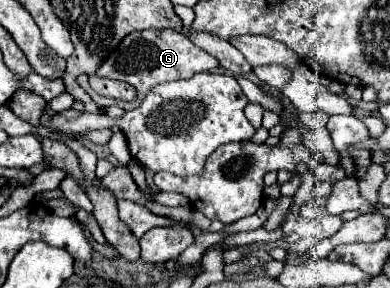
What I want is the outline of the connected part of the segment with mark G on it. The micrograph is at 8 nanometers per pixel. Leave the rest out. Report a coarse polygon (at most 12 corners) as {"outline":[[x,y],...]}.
{"outline":[[181,33],[127,35],[97,77],[135,87],[135,101],[95,95],[101,107],[137,107],[159,83],[211,71],[219,61]]}

